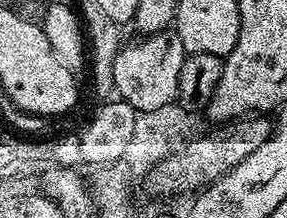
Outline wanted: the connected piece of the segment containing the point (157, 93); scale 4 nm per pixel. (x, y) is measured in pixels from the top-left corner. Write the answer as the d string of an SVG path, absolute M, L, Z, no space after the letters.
M176 31L156 32L153 36L137 38L134 44L126 43L118 52L113 67L113 86L116 95L127 101L137 111L156 110L177 99L179 70L183 70L186 58L183 42Z

